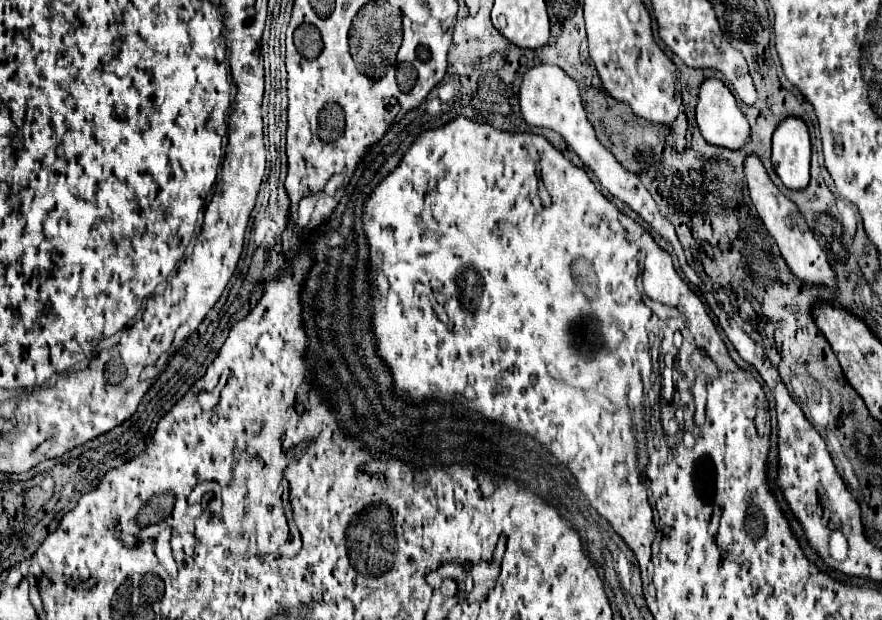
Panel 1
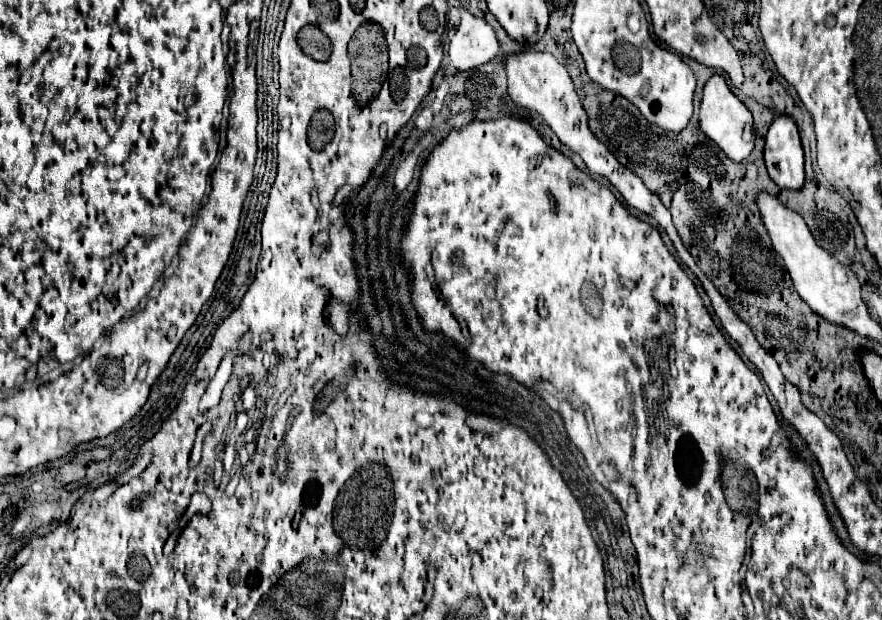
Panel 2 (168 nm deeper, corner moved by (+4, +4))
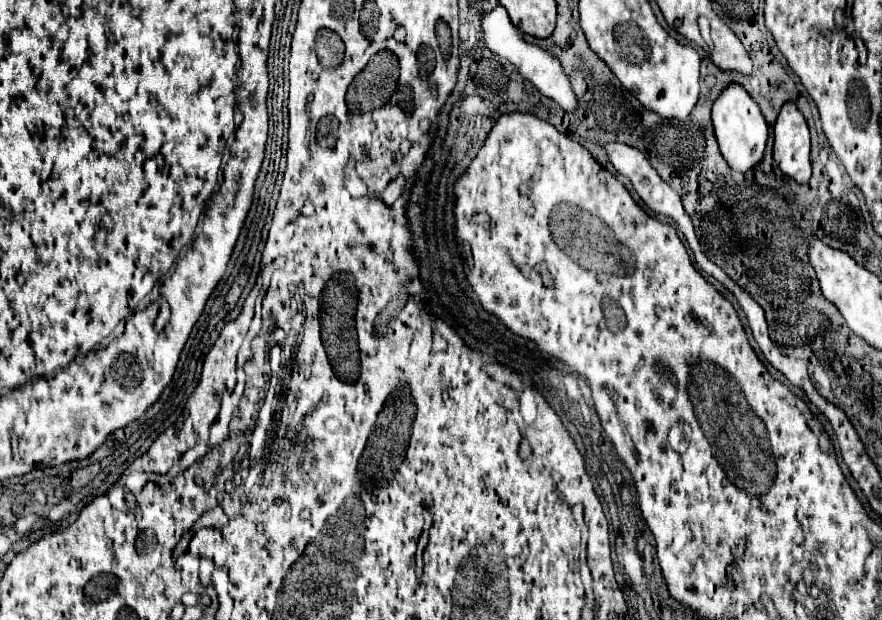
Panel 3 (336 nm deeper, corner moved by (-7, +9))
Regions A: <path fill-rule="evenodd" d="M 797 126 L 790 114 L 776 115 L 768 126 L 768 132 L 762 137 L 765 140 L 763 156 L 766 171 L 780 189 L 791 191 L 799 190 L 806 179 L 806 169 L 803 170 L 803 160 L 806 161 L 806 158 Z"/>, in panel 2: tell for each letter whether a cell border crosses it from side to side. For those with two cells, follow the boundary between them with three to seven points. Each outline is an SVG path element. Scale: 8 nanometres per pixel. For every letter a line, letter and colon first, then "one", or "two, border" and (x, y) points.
A: one

